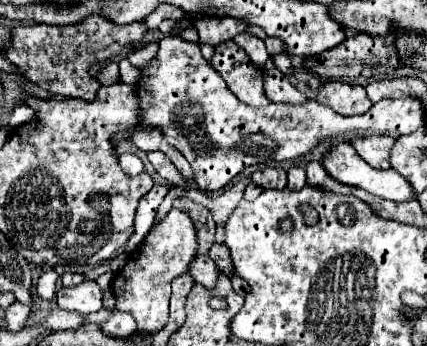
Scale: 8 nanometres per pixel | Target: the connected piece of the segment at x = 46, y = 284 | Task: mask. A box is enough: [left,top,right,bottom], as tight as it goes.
[36,271,58,299]

